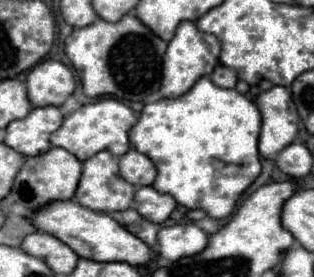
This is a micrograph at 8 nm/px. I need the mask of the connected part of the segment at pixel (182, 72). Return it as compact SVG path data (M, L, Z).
M181 22L177 26L177 32L173 36L173 40L167 46L167 52L163 56L163 80L161 80L161 96L163 98L179 98L185 92L189 92L189 88L193 88L193 84L203 78L209 76L215 66L219 64L219 40L213 34L203 34L195 28L193 22Z

